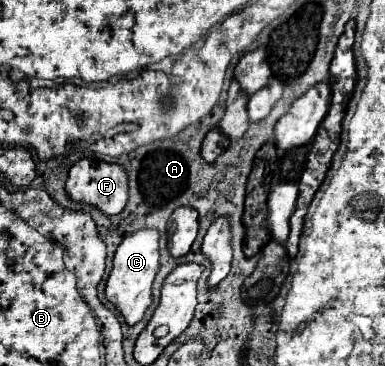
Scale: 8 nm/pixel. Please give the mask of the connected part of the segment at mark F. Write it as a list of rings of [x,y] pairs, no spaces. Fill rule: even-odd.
[[[81,159],[69,169],[67,177],[67,195],[71,201],[87,203],[97,207],[103,215],[119,215],[127,205],[127,175],[119,165],[111,165],[97,159]]]

